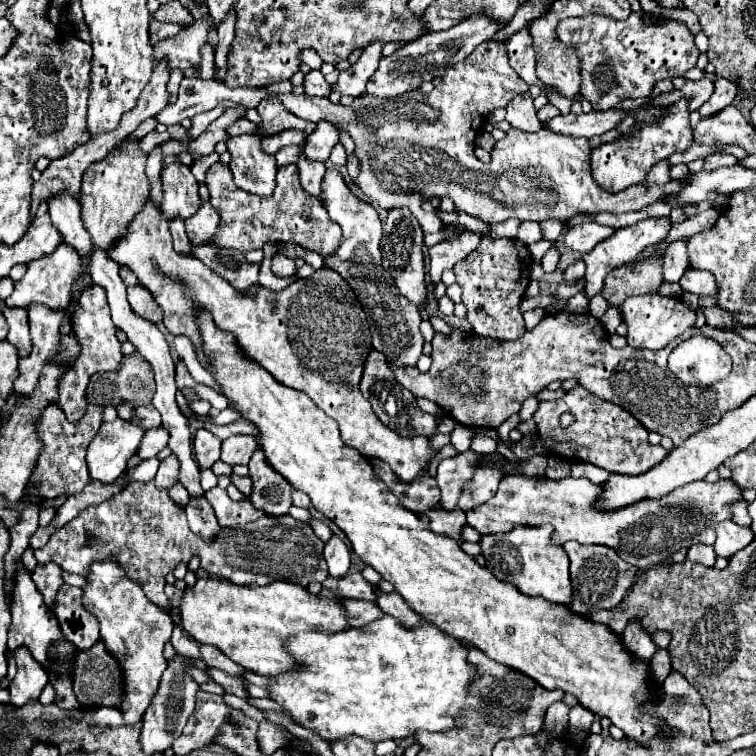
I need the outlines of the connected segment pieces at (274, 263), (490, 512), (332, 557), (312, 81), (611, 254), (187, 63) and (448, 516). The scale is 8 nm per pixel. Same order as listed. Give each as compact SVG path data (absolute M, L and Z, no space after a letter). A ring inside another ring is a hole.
M277 252L271 260L271 270L275 276L293 276L295 274L295 262L291 258L287 258L285 254Z
M503 476L499 482L499 490L493 498L489 498L485 504L479 504L471 510L467 510L467 524L477 528L481 534L489 532L507 532L517 524L531 524L531 526L543 526L551 524L555 528L553 540L555 544L565 544L567 540L577 540L581 544L605 544L609 548L615 548L623 560L629 564L635 564L639 570L647 570L649 566L663 564L669 554L687 548L695 542L713 544L715 524L721 520L729 520L733 514L733 504L743 500L743 490L733 480L717 480L713 484L705 480L691 482L683 488L675 488L663 498L647 498L639 500L635 504L617 508L617 510L601 510L597 508L597 496L603 492L603 484L595 484L587 478L563 478L563 480L549 480L549 478L525 478L525 476Z
M331 536L331 540L325 544L325 552L323 552L327 566L329 566L329 574L335 578L341 578L347 574L349 570L349 548L345 546L345 542L339 536Z
M309 70L309 74L305 74L305 94L311 96L329 96L329 84L325 80L325 76L321 74L321 70Z
M669 218L641 220L641 222L633 224L633 226L625 226L625 228L615 230L609 238L605 238L601 244L597 244L591 252L583 254L583 260L585 260L585 264L587 264L587 272L585 272L585 280L587 280L587 284L585 284L585 294L587 294L587 298L591 298L591 296L595 296L597 292L601 292L603 280L605 280L605 276L607 276L611 270L615 270L615 268L619 268L619 266L623 266L623 264L631 264L647 246L657 244L659 240L663 240L663 238L669 234L669 228L671 228Z
M211 16L195 20L191 26L181 28L177 36L163 40L163 44L155 44L155 60L159 62L163 56L171 56L171 68L195 68L201 62L201 48L207 44L209 30L215 30L215 22Z
M439 508L439 510L429 510L424 514L429 516L431 530L435 530L437 534L445 534L453 540L459 540L461 528L465 524L465 512L461 508L451 511Z

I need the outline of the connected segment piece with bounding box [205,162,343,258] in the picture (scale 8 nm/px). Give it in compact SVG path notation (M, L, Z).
M215 162L207 170L205 184L211 194L211 204L221 216L221 224L213 236L215 246L249 252L255 248L263 248L269 242L273 244L293 242L303 246L305 250L313 250L327 258L329 254L335 254L335 250L341 244L343 236L339 224L327 216L327 210L315 196L303 192L295 164L277 168L277 186L271 196L255 196L241 188L235 188L229 164L221 162Z

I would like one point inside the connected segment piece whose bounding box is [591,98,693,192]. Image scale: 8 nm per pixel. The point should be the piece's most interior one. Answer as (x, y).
(615, 166)

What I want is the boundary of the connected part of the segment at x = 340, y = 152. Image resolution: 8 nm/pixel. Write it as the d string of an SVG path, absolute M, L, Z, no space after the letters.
M337 144L333 150L331 150L331 156L329 156L329 164L331 166L335 166L335 168L341 168L341 166L345 166L347 164L347 152L345 152L345 148L343 148L343 144Z

